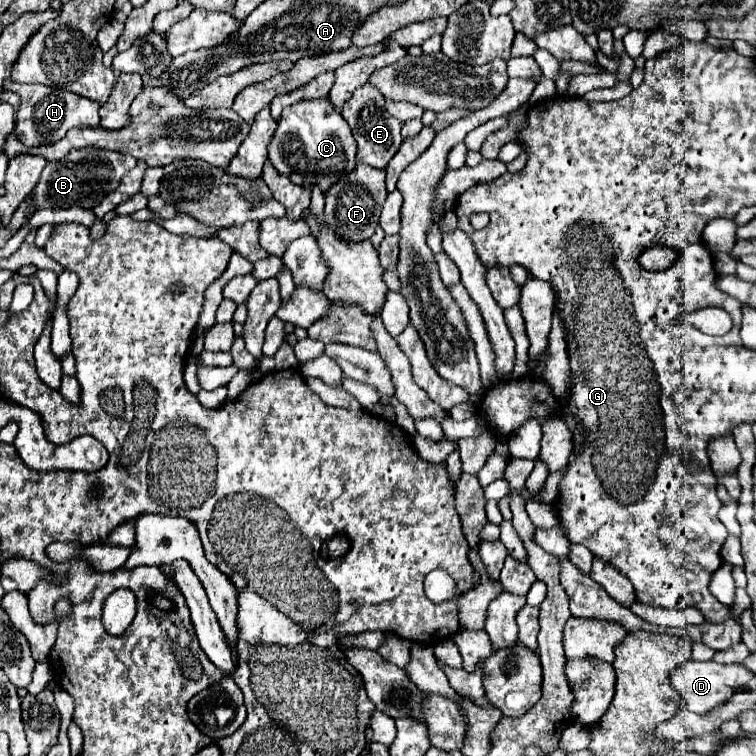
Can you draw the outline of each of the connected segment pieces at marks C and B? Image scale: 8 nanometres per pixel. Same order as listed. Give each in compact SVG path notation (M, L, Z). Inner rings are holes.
M327 98L307 100L285 108L281 120L277 122L273 142L269 144L269 160L279 174L289 176L295 184L301 184L307 190L309 186L321 186L323 196L329 192L329 186L333 186L333 182L339 182L345 174L349 174L349 170L353 170L355 154L357 154L357 142L349 130L349 124L343 120L341 112Z
M83 148L83 150L71 150L69 156L65 156L59 162L47 162L43 168L43 174L35 186L35 206L37 208L93 208L105 194L115 190L119 186L119 180L137 164L137 160L129 154L119 154L111 150L95 150L95 148Z

